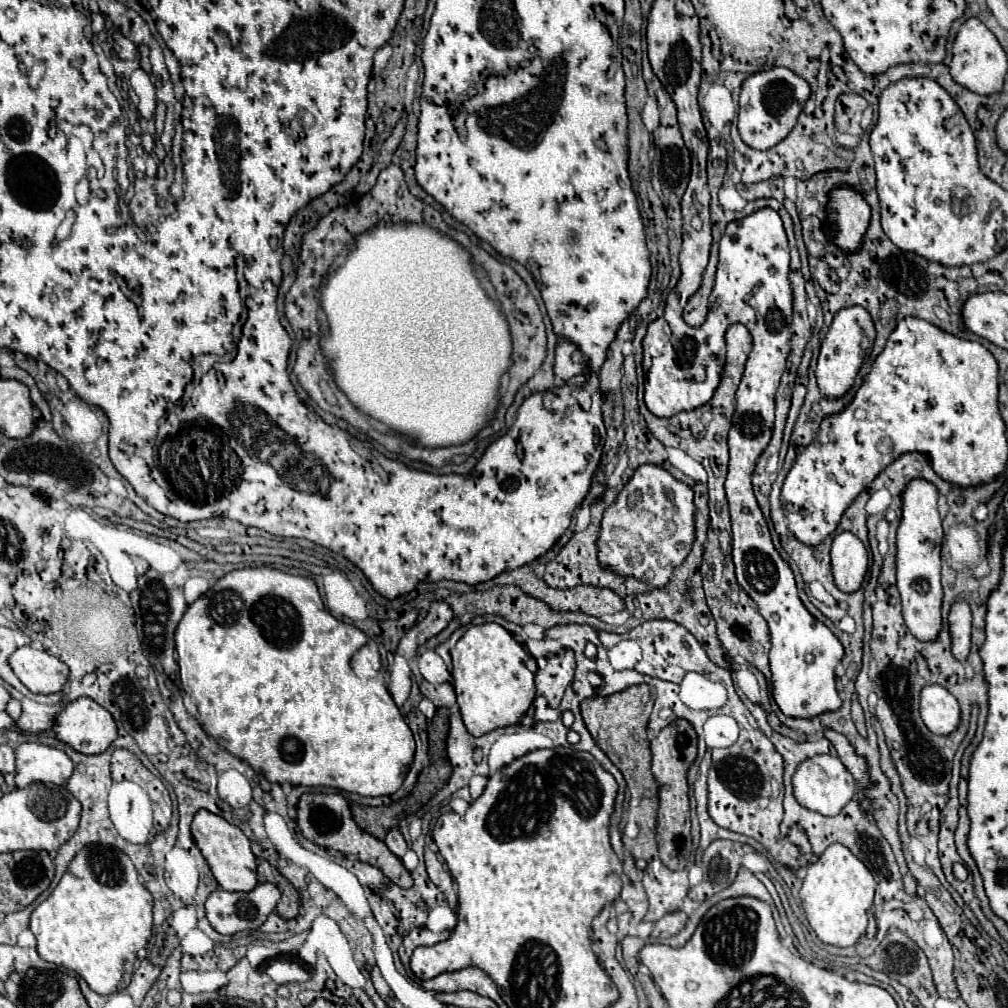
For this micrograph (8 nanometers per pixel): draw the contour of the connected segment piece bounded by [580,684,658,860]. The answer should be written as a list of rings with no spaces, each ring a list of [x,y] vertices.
[[[638,684],[638,686],[630,686],[622,692],[610,694],[610,696],[596,696],[596,698],[586,698],[580,706],[582,710],[582,718],[584,724],[588,728],[588,732],[592,734],[594,742],[604,750],[604,754],[612,760],[612,764],[622,772],[622,776],[626,781],[625,803],[621,822],[625,824],[622,829],[622,842],[624,847],[634,854],[635,859],[652,860],[658,854],[656,848],[656,814],[658,814],[658,782],[650,770],[650,742],[646,736],[646,726],[648,726],[648,718],[654,706],[654,694],[650,690],[648,684]]]

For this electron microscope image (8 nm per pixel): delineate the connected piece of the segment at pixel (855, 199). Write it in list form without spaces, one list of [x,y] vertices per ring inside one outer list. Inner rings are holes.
[[[836,188],[830,194],[828,212],[828,222],[834,228],[826,228],[826,234],[834,240],[834,244],[846,248],[846,252],[854,252],[870,222],[868,202],[852,188]]]

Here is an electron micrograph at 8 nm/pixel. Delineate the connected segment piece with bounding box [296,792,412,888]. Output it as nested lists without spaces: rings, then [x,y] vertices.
[[[322,792],[302,794],[302,798],[298,802],[296,822],[298,822],[298,828],[300,828],[300,832],[306,840],[310,840],[310,842],[314,842],[322,848],[332,848],[332,850],[338,850],[342,854],[352,854],[360,862],[376,866],[400,888],[410,888],[412,886],[412,876],[404,868],[402,860],[398,856],[394,856],[382,840],[370,836],[368,832],[364,832],[362,828],[356,826],[356,822],[352,820],[352,814],[350,814],[350,806],[348,806],[344,796],[340,796],[340,794],[322,794]]]

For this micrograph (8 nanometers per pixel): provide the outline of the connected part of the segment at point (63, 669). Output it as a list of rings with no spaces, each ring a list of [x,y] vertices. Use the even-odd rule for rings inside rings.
[[[20,646],[10,654],[8,664],[18,680],[36,694],[60,692],[68,680],[68,666],[46,650]]]

